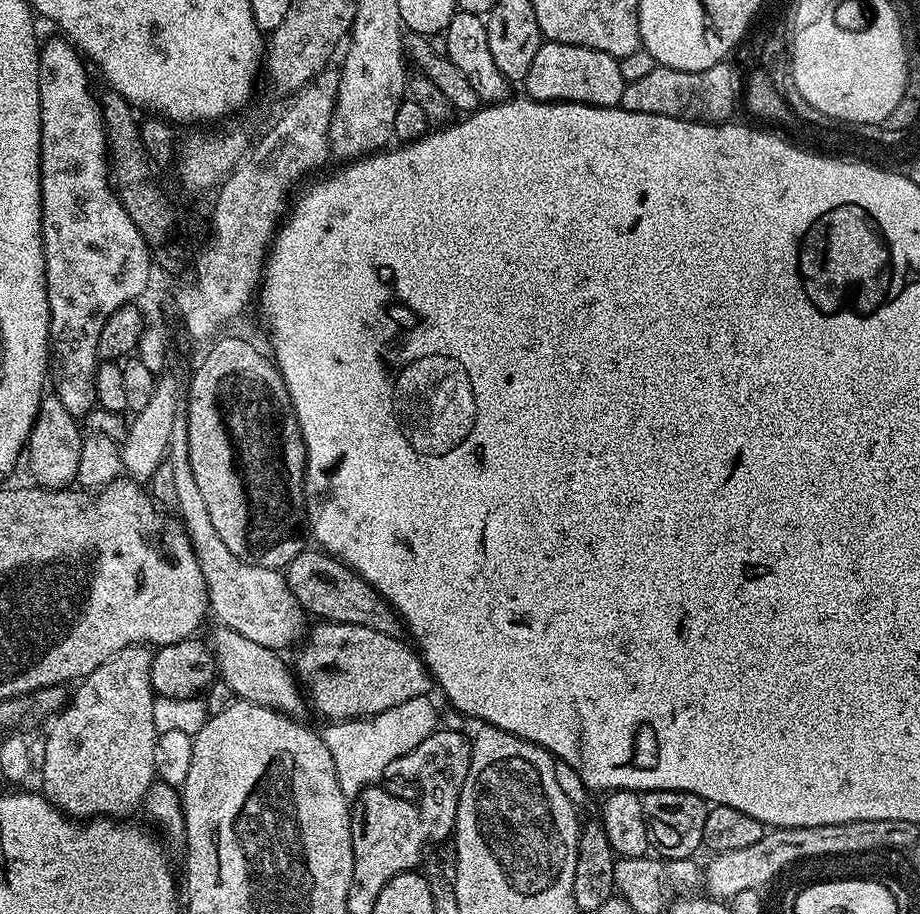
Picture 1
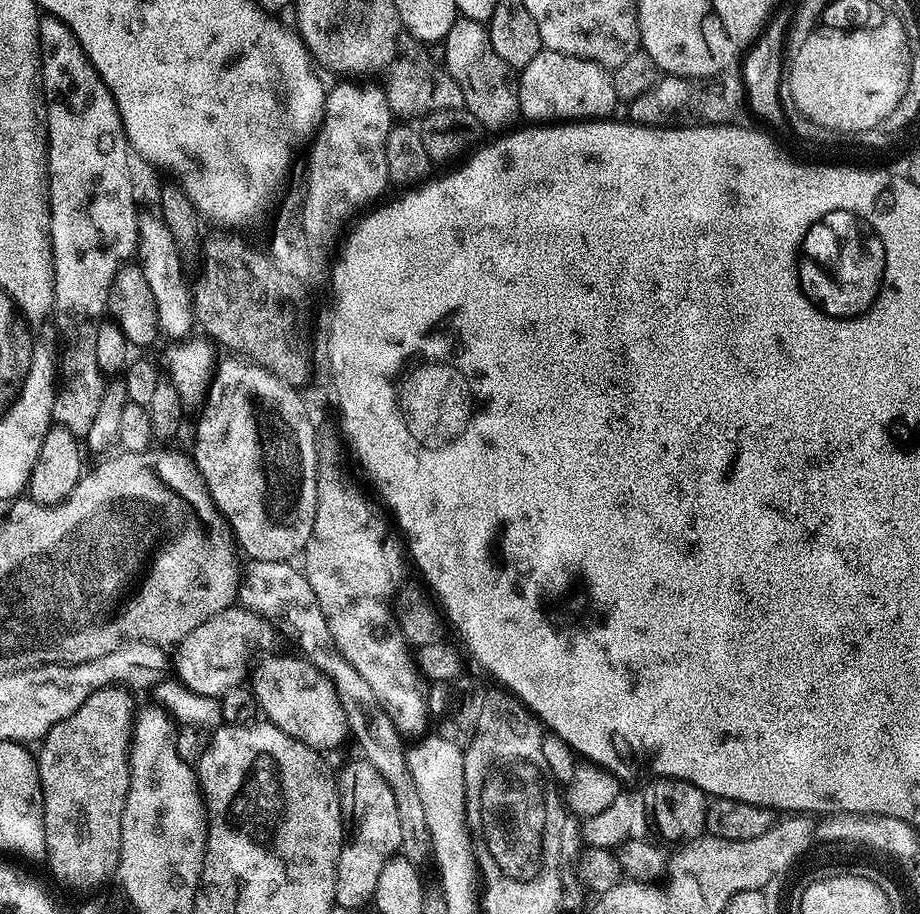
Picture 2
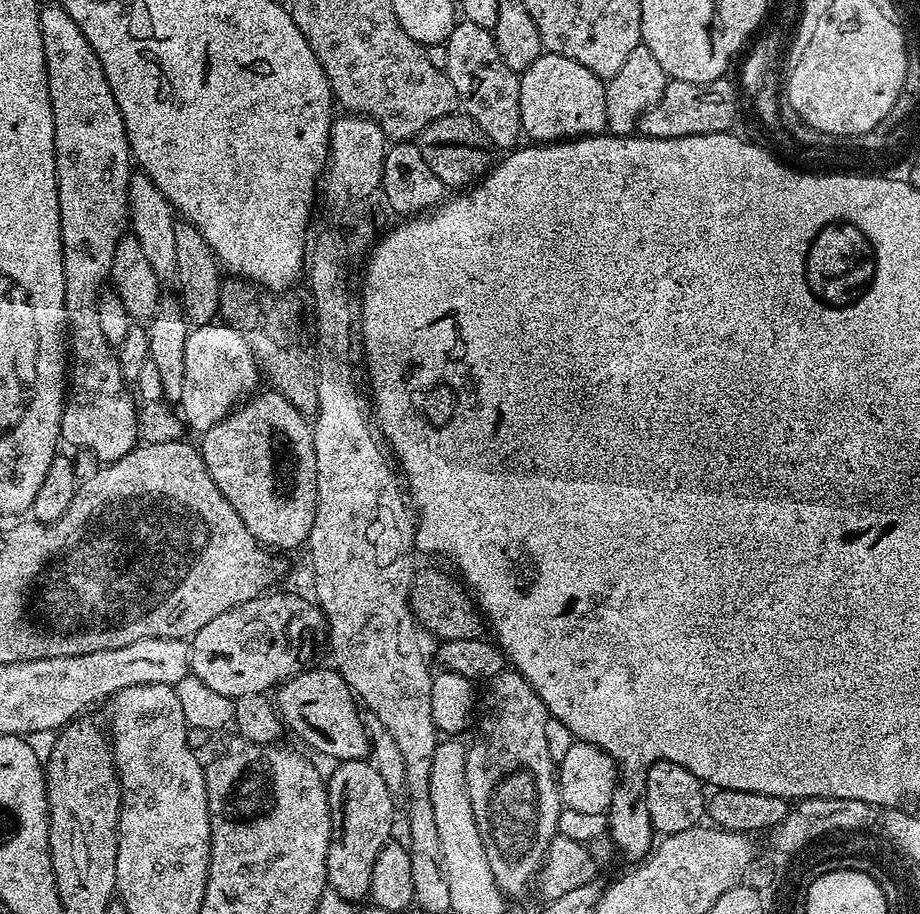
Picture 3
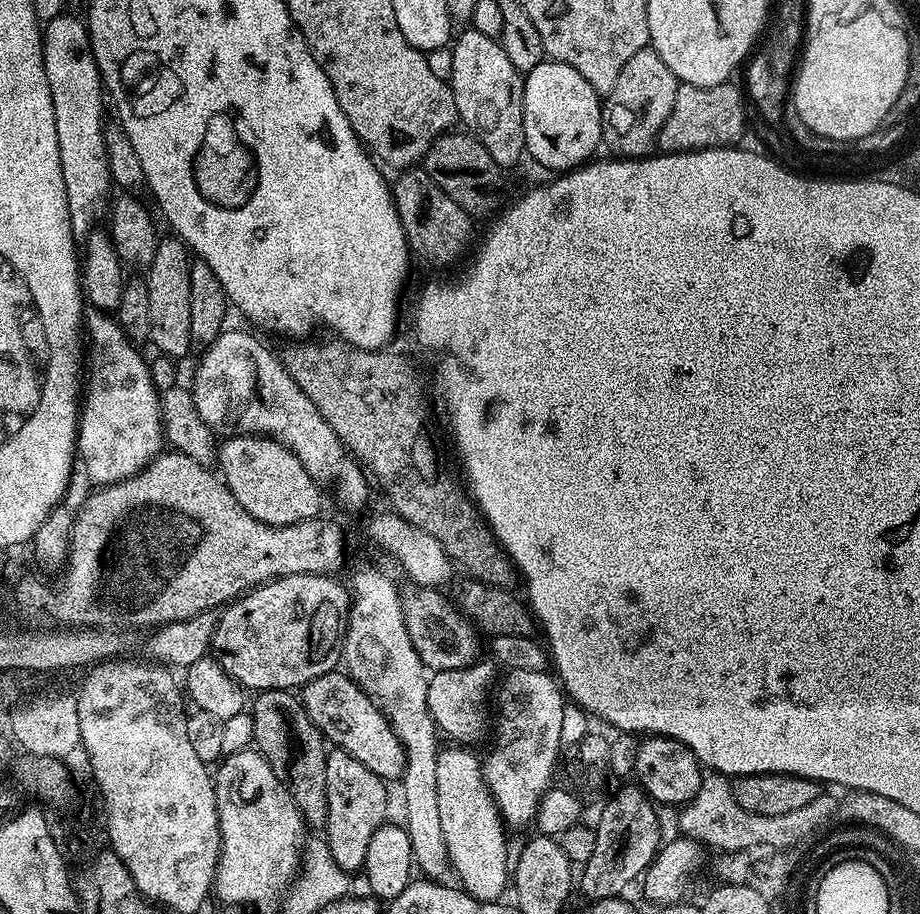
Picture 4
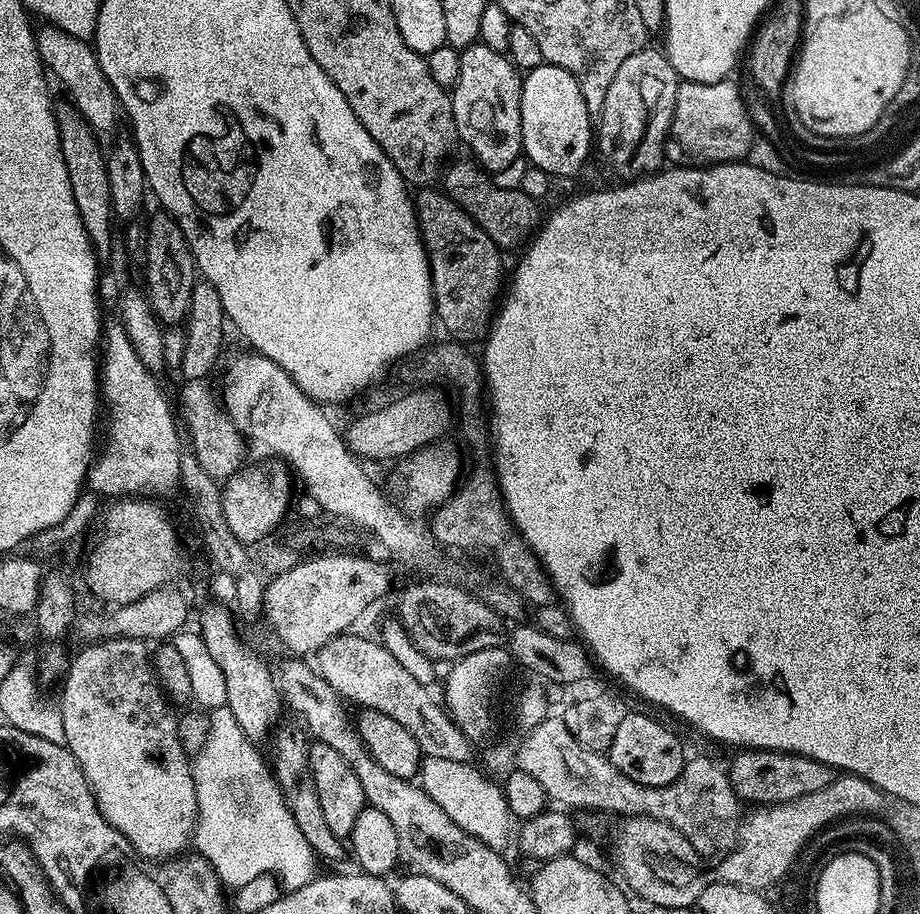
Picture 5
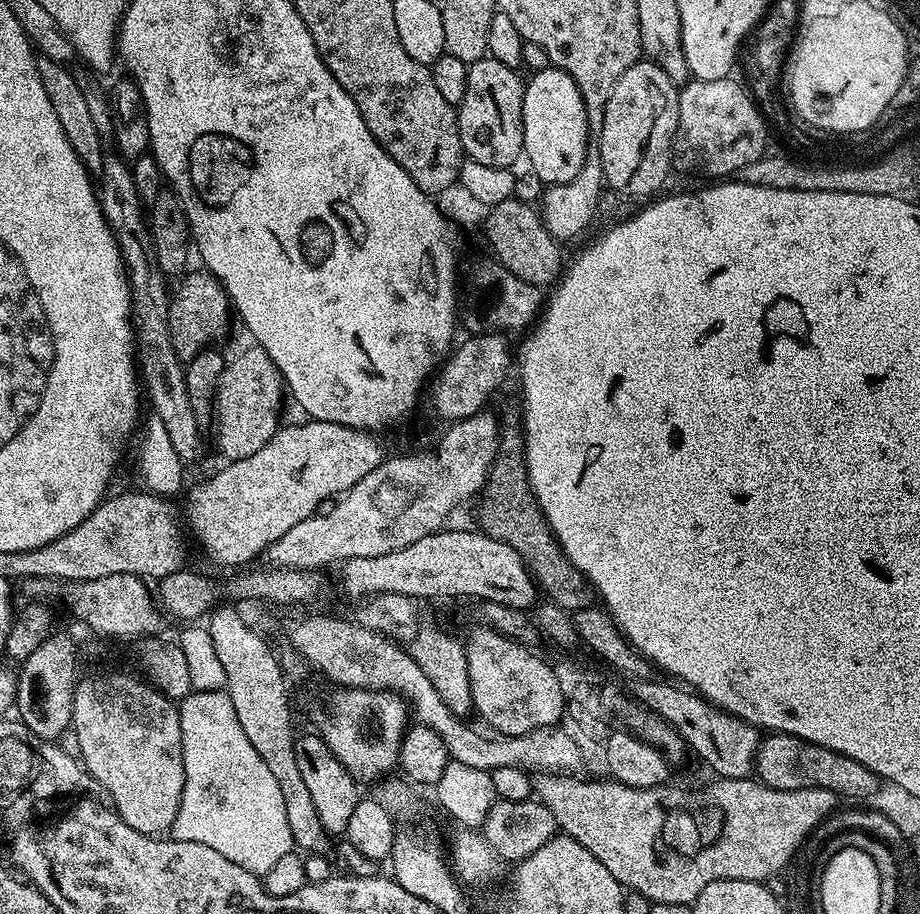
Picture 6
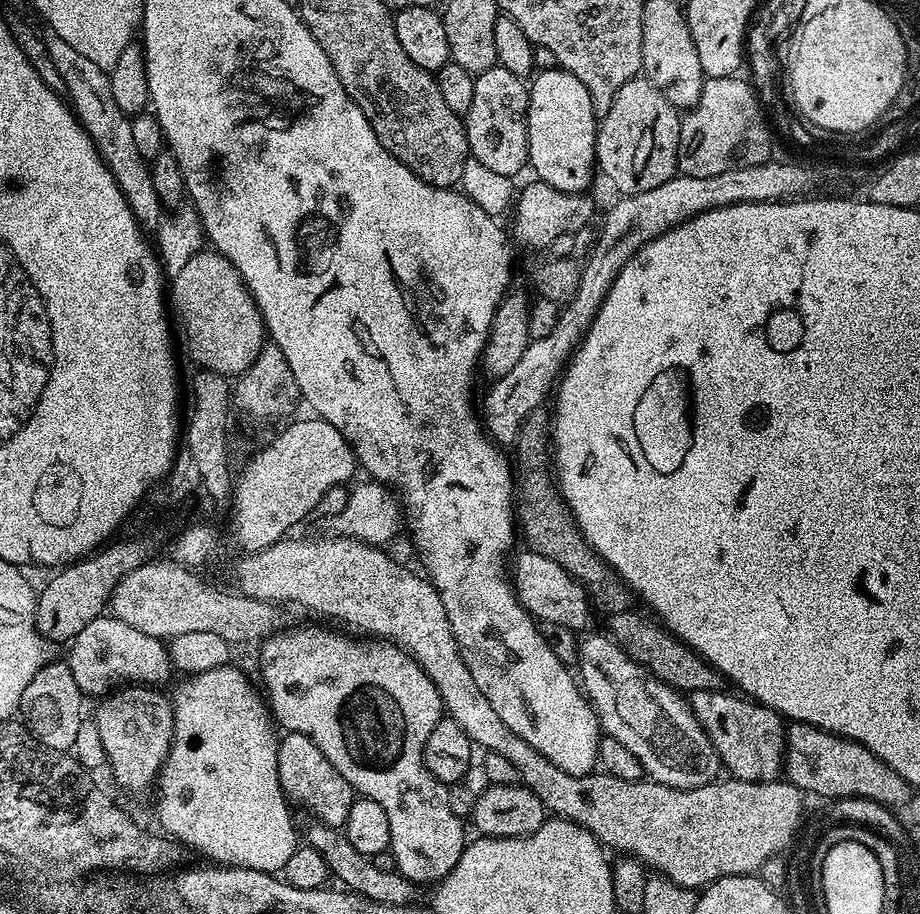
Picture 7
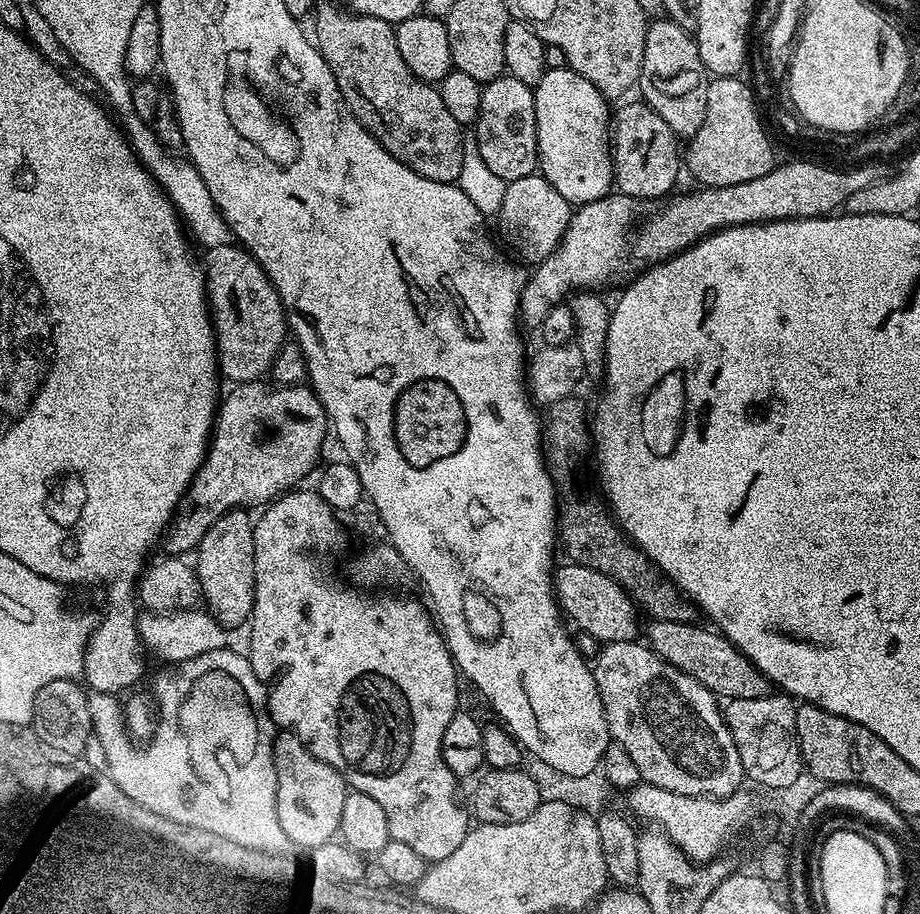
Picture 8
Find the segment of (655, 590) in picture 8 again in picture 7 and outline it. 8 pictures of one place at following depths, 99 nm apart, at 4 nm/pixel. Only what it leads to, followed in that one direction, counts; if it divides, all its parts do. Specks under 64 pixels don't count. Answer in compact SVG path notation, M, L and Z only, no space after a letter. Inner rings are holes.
M544 406L535 408L520 425L514 440L514 468L518 473L518 499L514 504L514 515L519 531L528 539L527 547L531 551L550 558L550 562L558 562L562 570L569 572L584 585L593 609L600 611L601 608L604 614L631 612L634 608L632 589L585 542L580 527L572 518L572 511L568 509L568 503L560 497L560 490L554 479L554 468L550 463L550 412L546 409Z

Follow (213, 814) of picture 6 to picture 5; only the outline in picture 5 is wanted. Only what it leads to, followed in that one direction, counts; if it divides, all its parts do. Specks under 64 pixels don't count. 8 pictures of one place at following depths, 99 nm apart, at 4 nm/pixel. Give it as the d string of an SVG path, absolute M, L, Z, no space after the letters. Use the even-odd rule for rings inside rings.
M225 706L215 709L211 716L208 741L200 757L197 760L195 757L192 764L198 802L194 848L215 870L221 885L235 890L246 886L250 878L256 878L263 872L270 873L270 860L274 852L271 847L268 849L267 840L274 839L276 832L268 828L264 816L273 812L288 822L292 815L271 767L265 757L264 760L260 757L256 749L259 747L240 729L232 711Z

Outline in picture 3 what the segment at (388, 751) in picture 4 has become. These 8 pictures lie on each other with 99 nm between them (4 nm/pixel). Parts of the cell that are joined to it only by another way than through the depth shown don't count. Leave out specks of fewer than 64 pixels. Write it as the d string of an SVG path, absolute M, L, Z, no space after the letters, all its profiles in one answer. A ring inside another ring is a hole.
M316 667L299 672L275 689L274 703L285 729L314 751L329 756L332 762L365 759L370 752L370 741L365 717L360 717L357 697L335 667Z

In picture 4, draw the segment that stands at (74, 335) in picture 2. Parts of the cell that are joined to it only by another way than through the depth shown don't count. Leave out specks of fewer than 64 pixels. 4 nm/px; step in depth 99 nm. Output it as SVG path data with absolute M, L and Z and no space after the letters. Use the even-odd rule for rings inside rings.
M61 14L55 16L52 20L45 23L42 30L43 35L43 64L46 66L47 84L51 90L51 101L54 102L54 126L58 126L58 154L62 162L62 178L66 186L66 202L70 210L70 226L72 227L72 235L76 237L77 241L84 242L88 235L97 227L96 216L105 215L106 209L110 204L110 195L108 191L114 188L114 183L111 176L110 166L108 165L106 142L104 135L106 131L106 123L104 124L104 100L106 104L106 94L103 87L103 79L100 72L97 70L96 59L93 57L91 40L88 36L87 25L80 19L80 21L69 14ZM99 310L85 311L82 328L86 333L86 387L82 392L76 425L78 460L84 463L84 472L93 480L93 485L117 484L143 470L165 447L163 420L160 417L161 393L150 378L149 361L140 357L141 349L128 340L111 315Z

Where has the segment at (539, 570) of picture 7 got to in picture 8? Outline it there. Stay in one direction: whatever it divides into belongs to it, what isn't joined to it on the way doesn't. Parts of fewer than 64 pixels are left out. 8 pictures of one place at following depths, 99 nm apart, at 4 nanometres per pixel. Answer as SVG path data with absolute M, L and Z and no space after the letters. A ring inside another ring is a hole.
M564 562L564 565L561 568L559 565L554 572L554 595L561 613L567 619L569 616L577 624L575 627L579 631L593 635L599 642L607 645L637 639L638 609L626 589L606 574L590 570L581 564Z

